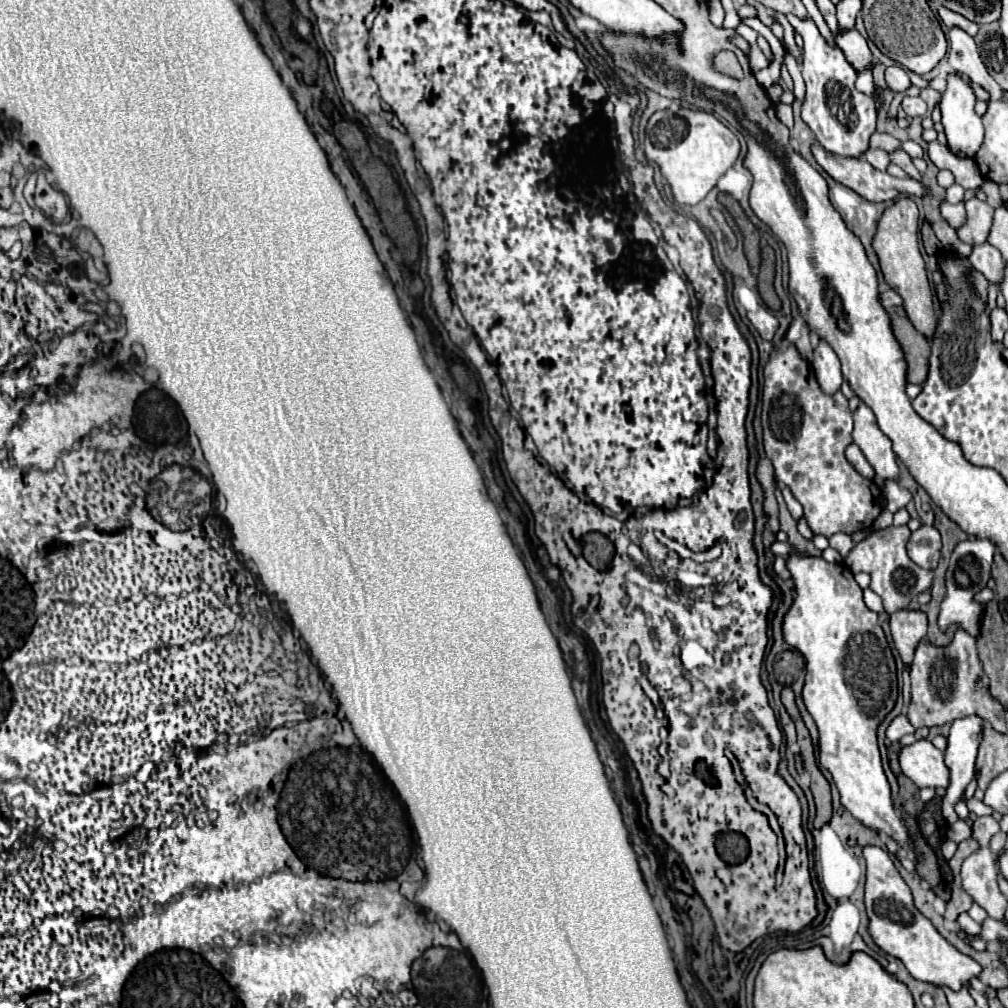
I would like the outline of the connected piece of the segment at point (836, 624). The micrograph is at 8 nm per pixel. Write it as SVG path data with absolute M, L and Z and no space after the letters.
M792 554L792 556L788 558L788 568L790 568L792 578L794 578L794 584L796 584L796 598L794 598L794 604L792 604L790 612L788 612L786 618L784 618L784 640L786 640L790 646L798 648L798 650L804 654L804 658L806 658L806 684L804 684L802 696L804 696L804 704L806 704L806 708L808 708L810 716L814 718L814 722L816 722L816 726L818 726L818 732L820 732L820 764L830 770L832 780L834 780L834 784L836 784L836 788L838 788L838 792L840 792L842 806L844 806L858 822L862 822L862 824L864 824L866 828L870 828L870 830L876 830L876 832L880 832L880 834L886 834L886 836L894 838L900 846L906 846L906 848L910 848L910 850L914 850L914 842L910 840L908 828L904 826L902 818L900 818L900 816L896 814L896 810L894 810L892 796L890 796L890 784L888 784L886 774L884 774L884 770L882 770L882 760L880 760L880 750L878 750L876 730L878 730L878 726L882 724L882 720L888 716L888 712L894 708L896 698L898 698L896 662L894 662L892 650L890 650L890 646L888 646L888 642L886 642L884 630L882 630L882 626L880 626L880 622L878 622L878 614L872 612L872 610L864 604L864 600L862 600L862 588L856 584L856 580L854 580L850 568L846 568L846 564L830 564L830 562L826 562L824 558L812 558L812 556L802 556L802 558L798 558L796 554Z

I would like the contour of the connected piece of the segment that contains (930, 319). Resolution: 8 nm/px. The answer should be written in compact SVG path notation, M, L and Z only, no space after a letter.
M900 198L890 208L884 210L884 216L878 222L878 230L872 246L880 258L880 266L886 282L904 298L904 310L910 322L922 336L932 338L936 332L936 314L932 306L932 288L926 276L924 258L918 248L918 232L920 232L918 206L910 198Z

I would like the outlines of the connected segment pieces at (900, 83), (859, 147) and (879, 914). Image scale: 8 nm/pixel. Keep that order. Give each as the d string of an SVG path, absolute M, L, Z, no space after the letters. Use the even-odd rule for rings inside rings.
M902 66L886 68L886 82L888 82L888 86L890 86L894 92L898 92L898 94L904 94L904 92L912 86L912 82L910 82L910 78L908 78L908 72L906 72Z
M794 14L786 16L788 22L794 26L796 32L804 38L804 64L802 64L802 76L806 80L806 102L802 104L802 118L816 134L818 142L836 156L850 156L860 158L868 150L870 136L876 132L876 104L870 96L856 90L854 82L858 78L858 72L848 64L844 54L840 50L834 50L832 46L822 40L822 34L818 32L816 24L812 20L800 20ZM842 108L844 116L848 116L846 122L838 120L838 110Z
M866 846L864 858L868 866L866 870L866 912L870 916L868 930L874 942L886 954L898 958L916 980L934 984L938 988L950 988L954 992L958 992L964 986L970 986L970 980L980 976L982 966L970 956L958 952L948 940L944 940L932 926L932 922L914 906L912 892L898 874L890 854L884 852L882 848Z

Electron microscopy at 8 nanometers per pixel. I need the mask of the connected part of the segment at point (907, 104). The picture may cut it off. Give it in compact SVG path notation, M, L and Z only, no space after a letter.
M904 96L902 100L902 108L904 112L910 116L910 118L916 118L916 116L924 116L928 112L928 106L922 98L912 98L912 96Z

